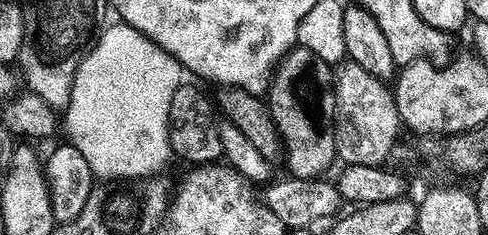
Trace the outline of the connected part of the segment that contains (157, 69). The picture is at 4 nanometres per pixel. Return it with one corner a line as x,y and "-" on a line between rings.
124,21
114,22
114,27
106,26
102,30
98,40
89,48
85,54
85,60
79,65
79,69
75,73
75,81
71,89
71,97
69,98
69,106
64,110
65,127
69,130
67,135
68,142
73,144
75,149
79,149
79,153
83,153
83,157
87,157
87,161
91,165
94,176
101,181
136,181
139,179
147,179
161,173
165,167
165,162
171,159
171,146
169,144
169,110
171,109
171,97
175,97
175,89
180,87
183,82
183,68
181,62
177,60
171,53
160,47
155,41
144,35
139,29
130,27

